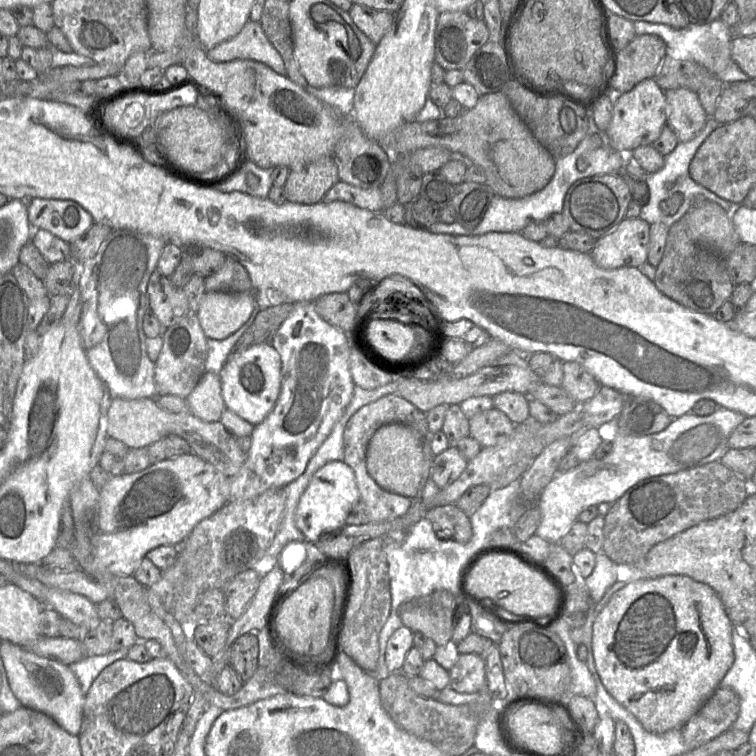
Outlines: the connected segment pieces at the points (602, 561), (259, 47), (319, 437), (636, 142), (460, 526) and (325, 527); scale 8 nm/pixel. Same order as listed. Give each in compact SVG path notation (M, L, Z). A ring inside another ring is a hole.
M603 551L596 553L595 567L585 584L594 603L599 602L615 582L640 579L636 565L616 564Z
M248 20L233 38L207 50L207 56L213 62L255 60L269 66L279 75L286 75L282 57L267 39L259 22Z
M297 302L293 303L294 307L288 318L283 322L276 332L271 345L279 353L281 358L281 389L279 397L273 410L268 414L263 422L256 425L251 434L251 448L247 454L247 459L240 471L230 478L230 500L229 502L242 502L252 500L269 489L286 488L290 483L295 481L305 471L309 460L315 454L317 449L322 445L330 434L336 422L342 417L346 407L350 403L355 384L352 379L349 366L350 344L348 335L338 328L324 321L315 311L313 302Z
M649 78L638 83L630 91L615 95L612 119L605 132L613 148L628 155L640 146L651 145L666 125L665 92L656 83L655 78Z
M456 504L431 508L425 518L433 524L440 539L467 543L472 537L470 518Z
M332 461L320 468L311 478L295 511L295 524L307 542L332 539L346 525L353 507L360 501L353 470L343 461Z

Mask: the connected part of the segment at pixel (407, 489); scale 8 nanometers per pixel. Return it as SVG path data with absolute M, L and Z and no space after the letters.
M397 423L382 426L375 432L367 446L368 474L383 490L416 499L419 497L423 473L423 445L423 436L408 425Z

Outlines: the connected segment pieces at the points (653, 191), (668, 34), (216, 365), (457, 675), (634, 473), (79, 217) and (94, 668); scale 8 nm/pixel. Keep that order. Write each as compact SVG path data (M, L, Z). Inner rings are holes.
M708 118L705 126L695 138L687 142L679 142L676 148L670 154L665 156L665 164L662 169L655 173L648 174L646 183L649 188L649 200L647 204L641 208L639 218L648 222L650 225L653 223L662 223L670 227L675 222L680 220L693 207L693 197L698 194L703 195L709 201L717 203L730 214L734 211L737 206L736 204L720 198L715 193L697 184L691 178L689 173L690 163L695 153L718 126L718 123L713 118ZM674 194L681 195L682 203L674 214L666 214L661 208L661 203L672 198Z
M720 19L705 25L689 24L683 29L674 29L664 24L635 21L634 29L636 35L649 34L660 37L666 44L666 56L676 60L695 62L717 77L733 62L731 59L731 46L734 38L732 28L726 26Z
M256 306L249 319L229 337L223 340L207 338L208 355L205 363L205 372L219 374L233 347L245 331L253 324L259 311L260 308Z
M460 654L449 670L449 686L458 693L476 693L486 683L485 659L477 654Z
M720 407L708 416L684 414L672 418L671 423L661 432L646 436L632 436L618 433L618 429L606 433L606 438L611 439L613 447L611 452L602 459L592 458L580 462L576 467L566 472L558 472L551 482L542 491L537 507L541 513L541 521L536 530L537 536L551 544L559 544L562 538L570 531L573 524L578 520L579 514L591 505L598 506L600 503L614 503L622 497L627 490L637 483L655 476L673 474L682 470L702 466L711 462L719 461L729 449L728 440L735 428L740 425L746 416L734 410Z
M32 198L27 200L27 206L32 228L49 231L68 243L94 224L92 215L72 200Z
M122 648L105 655L85 657L79 662L69 665L79 681L82 693L86 695L100 672L112 663L126 659L127 653L128 648Z

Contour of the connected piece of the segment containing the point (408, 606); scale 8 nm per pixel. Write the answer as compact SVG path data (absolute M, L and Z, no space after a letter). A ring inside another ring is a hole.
M437 590L404 603L400 618L413 633L420 632L441 646L451 640L456 607L457 598L451 592Z

